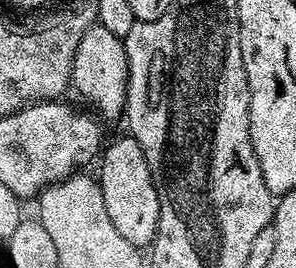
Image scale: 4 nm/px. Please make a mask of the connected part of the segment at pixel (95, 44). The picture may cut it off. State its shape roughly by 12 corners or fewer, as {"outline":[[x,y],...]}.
{"outline":[[95,22],[76,46],[73,91],[103,121],[125,113],[123,37]]}

